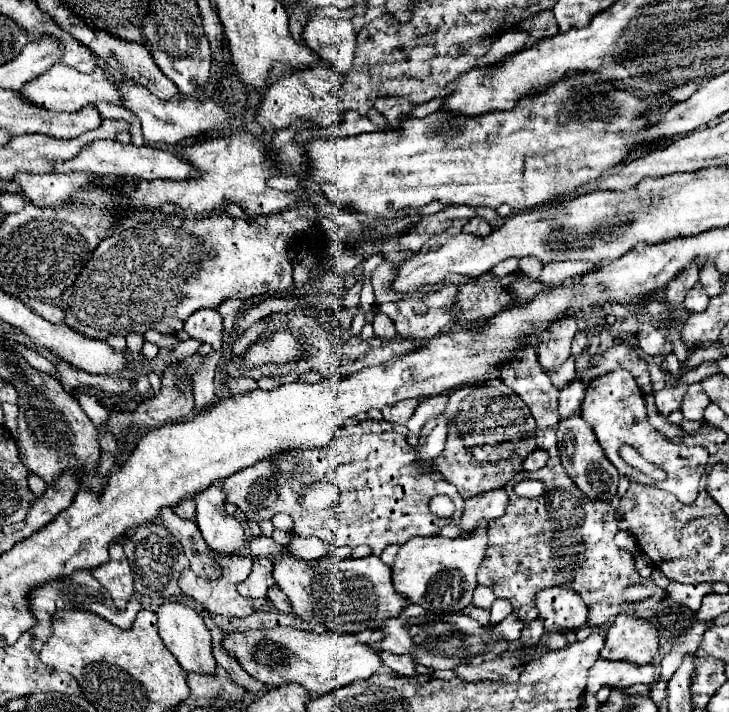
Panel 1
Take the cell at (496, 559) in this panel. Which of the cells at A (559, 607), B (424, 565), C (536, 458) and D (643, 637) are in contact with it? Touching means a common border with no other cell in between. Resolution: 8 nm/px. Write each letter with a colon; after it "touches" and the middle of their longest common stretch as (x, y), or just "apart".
A: touches (563, 587)
B: touches (484, 553)
C: touches (537, 469)
D: touches (631, 615)

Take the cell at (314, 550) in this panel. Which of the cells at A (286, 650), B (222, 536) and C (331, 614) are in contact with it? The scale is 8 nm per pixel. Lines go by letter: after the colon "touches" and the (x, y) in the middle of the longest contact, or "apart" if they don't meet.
A: apart
B: apart
C: touches (301, 558)

